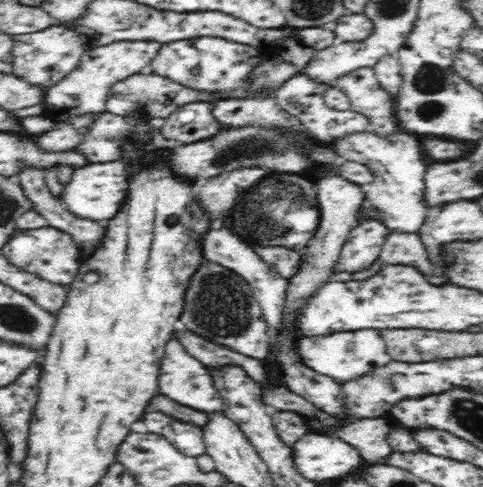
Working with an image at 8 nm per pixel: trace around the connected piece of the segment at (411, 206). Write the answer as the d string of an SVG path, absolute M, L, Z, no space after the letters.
M368 129L341 137L334 141L334 151L347 161L361 163L373 171L373 182L363 185L363 193L364 204L369 204L374 209L374 218L390 231L418 233L429 210L423 199L428 166L421 160L421 148L415 136L409 136L404 131L383 136Z

